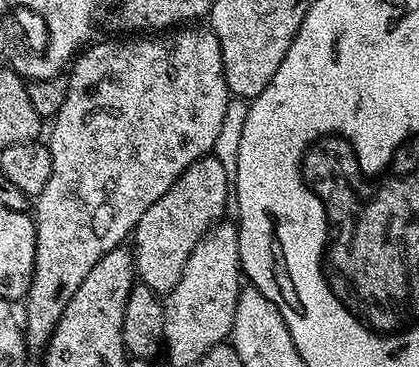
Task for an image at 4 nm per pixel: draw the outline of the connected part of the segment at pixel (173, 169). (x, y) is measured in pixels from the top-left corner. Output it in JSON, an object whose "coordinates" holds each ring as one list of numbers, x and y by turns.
{"coordinates":[[194,24,185,28,174,28,169,32,158,32,153,36,126,36,123,42,98,42,87,45,73,59,74,71,69,71,69,84,67,99,61,105,57,115,52,118,54,127,50,130,48,145,52,152,52,177,44,192,37,195,38,207,32,210,34,227,36,228,36,264,32,284,28,288,24,299,26,305,26,318,24,314,24,337,27,351,45,351,52,332,56,328,60,316,64,316,64,308,68,308,68,300,76,296,76,288,84,284,84,276,96,268,96,264,108,252,112,252,117,246,123,245,133,235,136,224,168,188,195,162,198,158,207,157,213,151,216,138,220,133,220,126,224,123,225,112,232,99,228,84,224,80,224,64,222,63,222,49,220,40,216,40,214,31,209,28,197,30,199,27]]}

